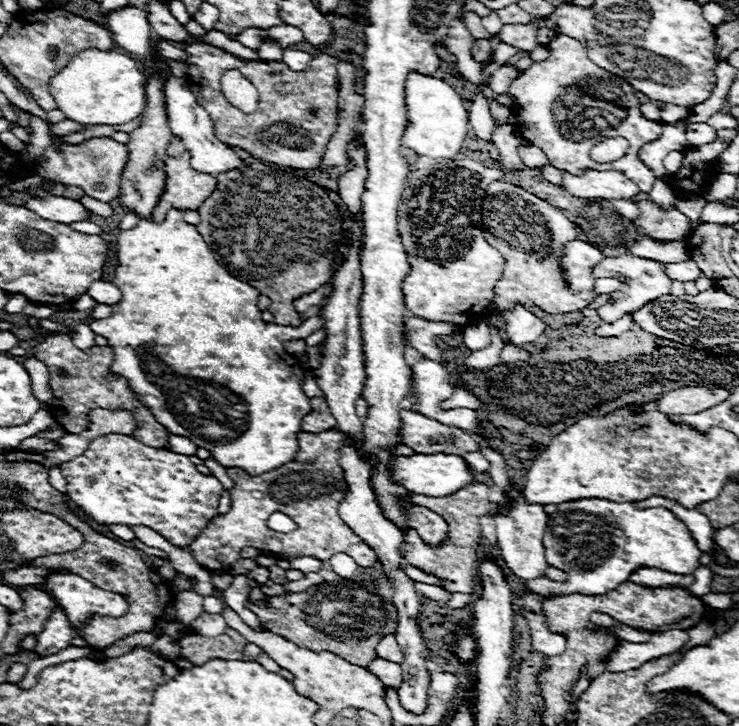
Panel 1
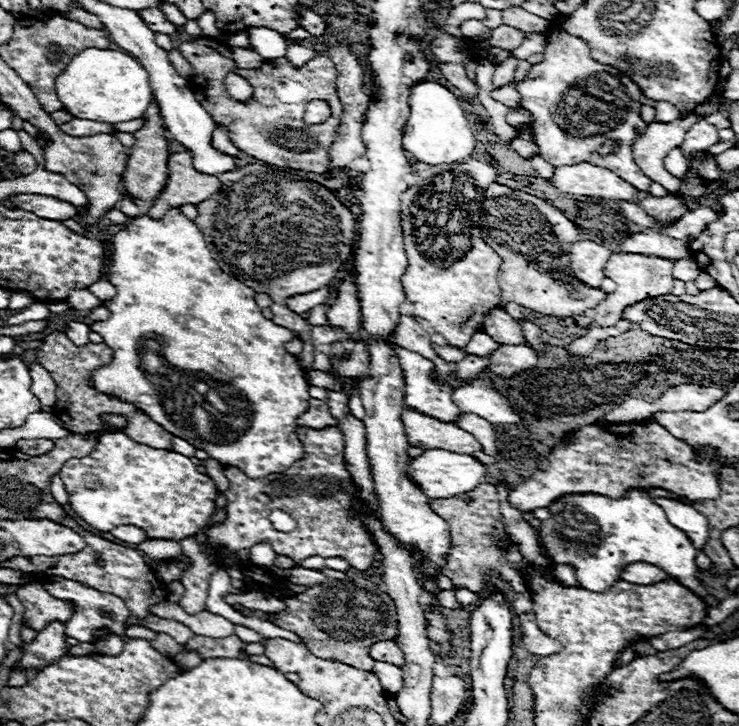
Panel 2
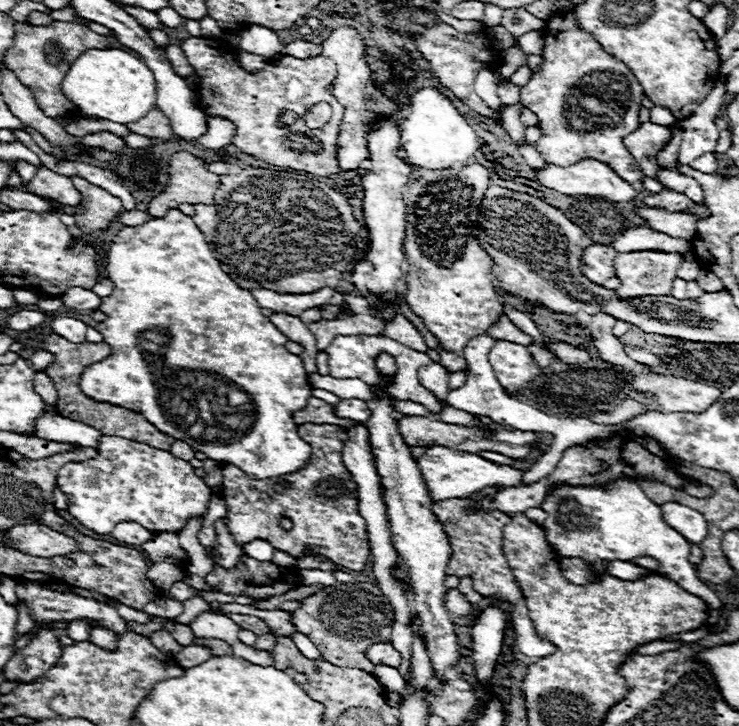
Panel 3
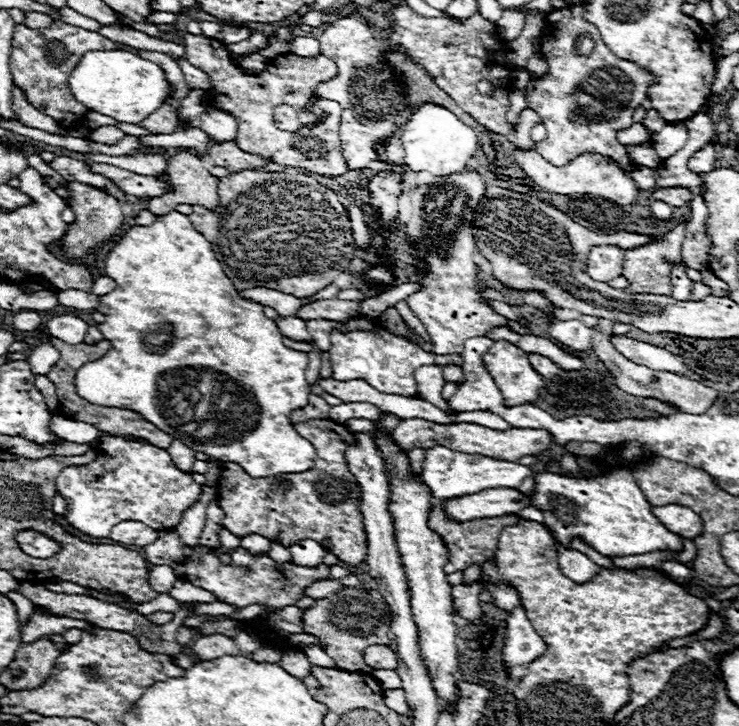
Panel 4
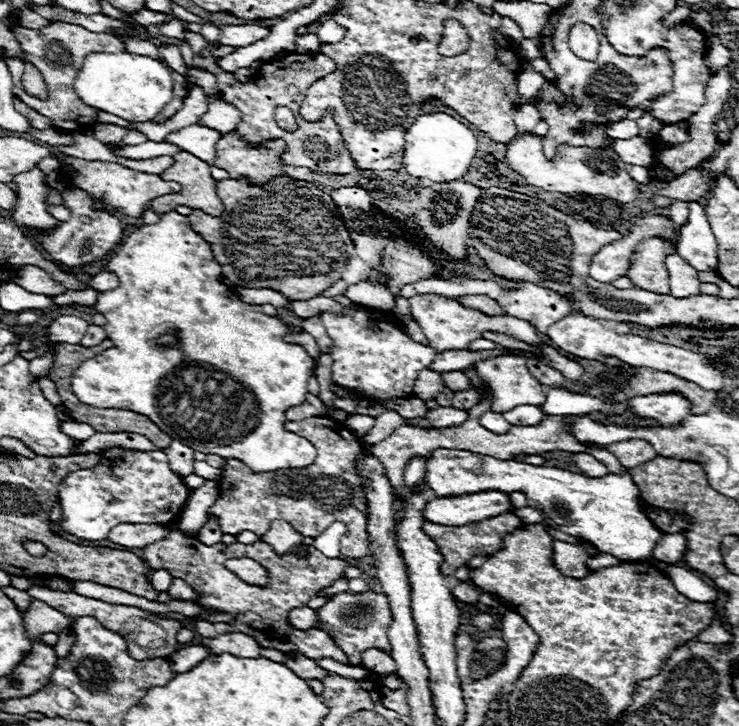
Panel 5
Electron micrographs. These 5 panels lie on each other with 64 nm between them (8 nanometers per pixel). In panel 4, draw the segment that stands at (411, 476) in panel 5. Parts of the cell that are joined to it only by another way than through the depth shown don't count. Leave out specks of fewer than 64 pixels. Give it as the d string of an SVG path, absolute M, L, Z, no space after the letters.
M414 448L408 452L408 458L410 460L411 467L414 468L416 474L420 474L420 466L425 459L425 450L420 448Z

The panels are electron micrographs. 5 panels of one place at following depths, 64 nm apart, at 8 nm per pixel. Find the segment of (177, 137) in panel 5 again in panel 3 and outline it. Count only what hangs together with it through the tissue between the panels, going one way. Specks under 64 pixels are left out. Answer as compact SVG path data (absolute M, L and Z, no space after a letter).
M129 133L123 136L123 141L128 147L133 149L146 148L148 146L154 146L164 142L156 138L152 138L152 137L148 138L147 136L134 134L134 133Z

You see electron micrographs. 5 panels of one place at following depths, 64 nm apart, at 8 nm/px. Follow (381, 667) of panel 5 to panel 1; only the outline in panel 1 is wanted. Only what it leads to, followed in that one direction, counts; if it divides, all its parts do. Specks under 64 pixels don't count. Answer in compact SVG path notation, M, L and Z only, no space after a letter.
M394 634L384 636L384 638L378 642L376 652L378 652L380 658L384 658L384 660L394 660L396 664L400 664L400 662L404 660L404 656L402 656L402 652L400 652L400 646L398 646Z

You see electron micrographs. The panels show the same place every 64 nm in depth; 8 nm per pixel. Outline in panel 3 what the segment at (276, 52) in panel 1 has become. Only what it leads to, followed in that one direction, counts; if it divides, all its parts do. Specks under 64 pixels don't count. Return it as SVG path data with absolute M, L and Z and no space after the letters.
M264 26L246 28L246 36L242 36L238 50L246 50L264 58L286 56L286 46L282 44L280 36L274 30L268 30Z

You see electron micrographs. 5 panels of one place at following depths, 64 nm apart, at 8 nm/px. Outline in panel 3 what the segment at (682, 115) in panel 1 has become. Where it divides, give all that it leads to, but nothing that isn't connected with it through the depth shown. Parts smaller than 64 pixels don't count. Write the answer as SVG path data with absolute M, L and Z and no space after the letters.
M654 106L654 108L652 108L650 122L654 122L654 124L662 124L662 126L670 126L670 124L674 124L674 122L676 122L676 118L672 116L672 112L670 112L668 108Z

